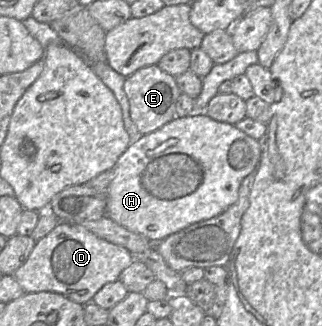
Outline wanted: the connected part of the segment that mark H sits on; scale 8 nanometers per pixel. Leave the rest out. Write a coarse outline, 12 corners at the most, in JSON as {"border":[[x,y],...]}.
{"border":[[204,112],[138,135],[105,216],[159,242],[218,216],[261,140]]}

